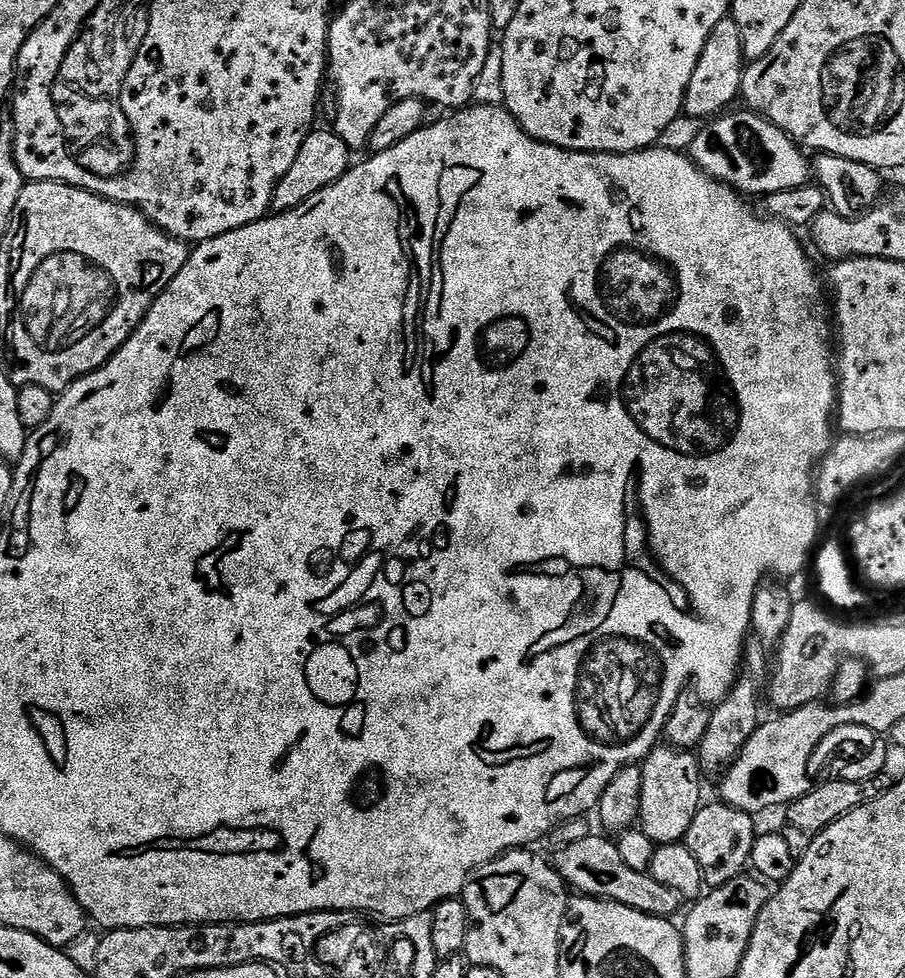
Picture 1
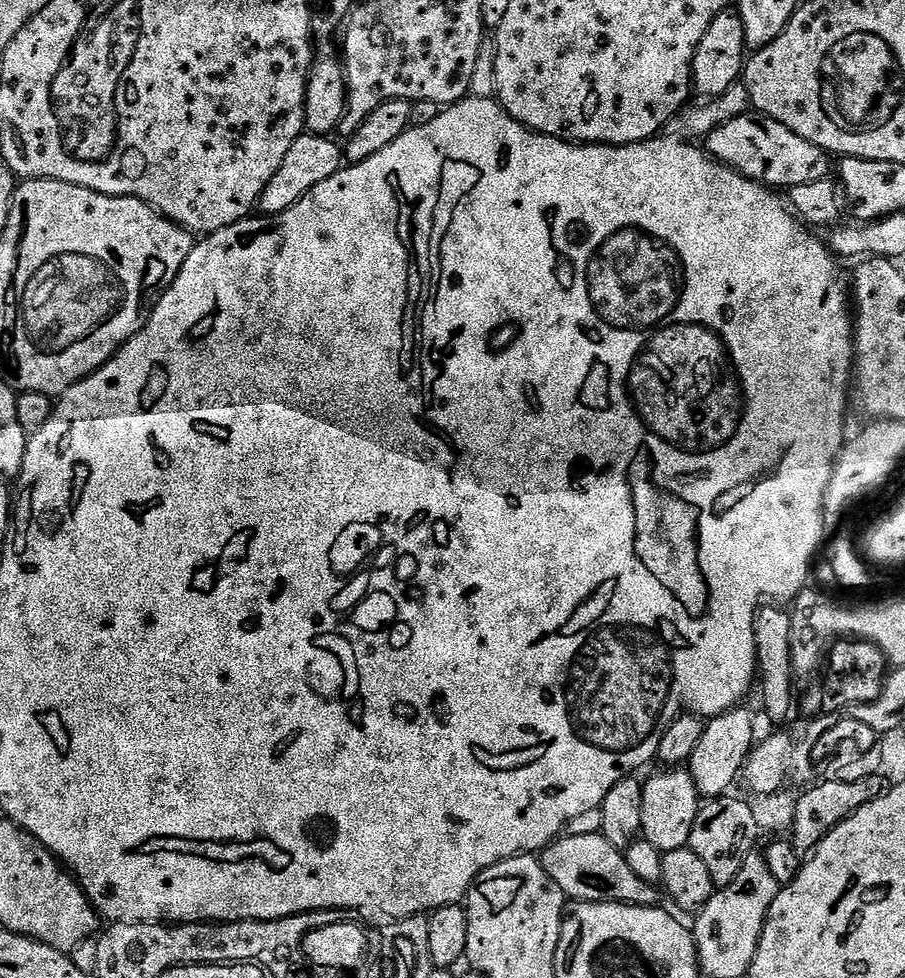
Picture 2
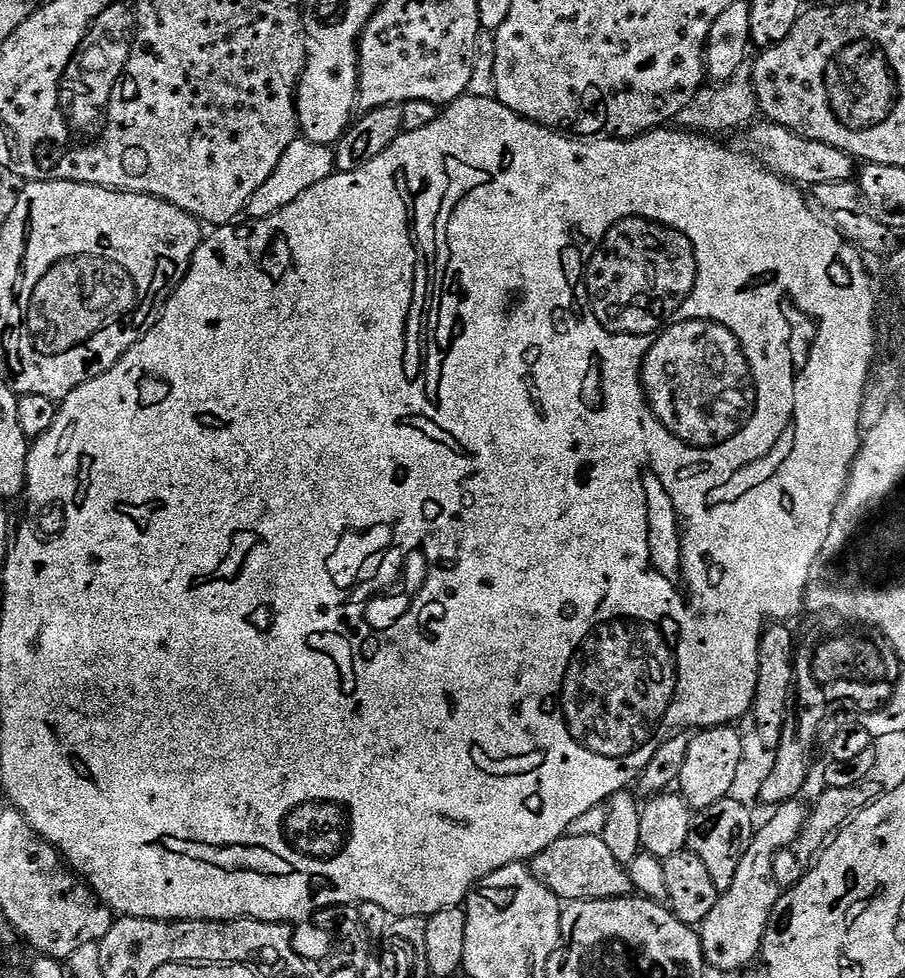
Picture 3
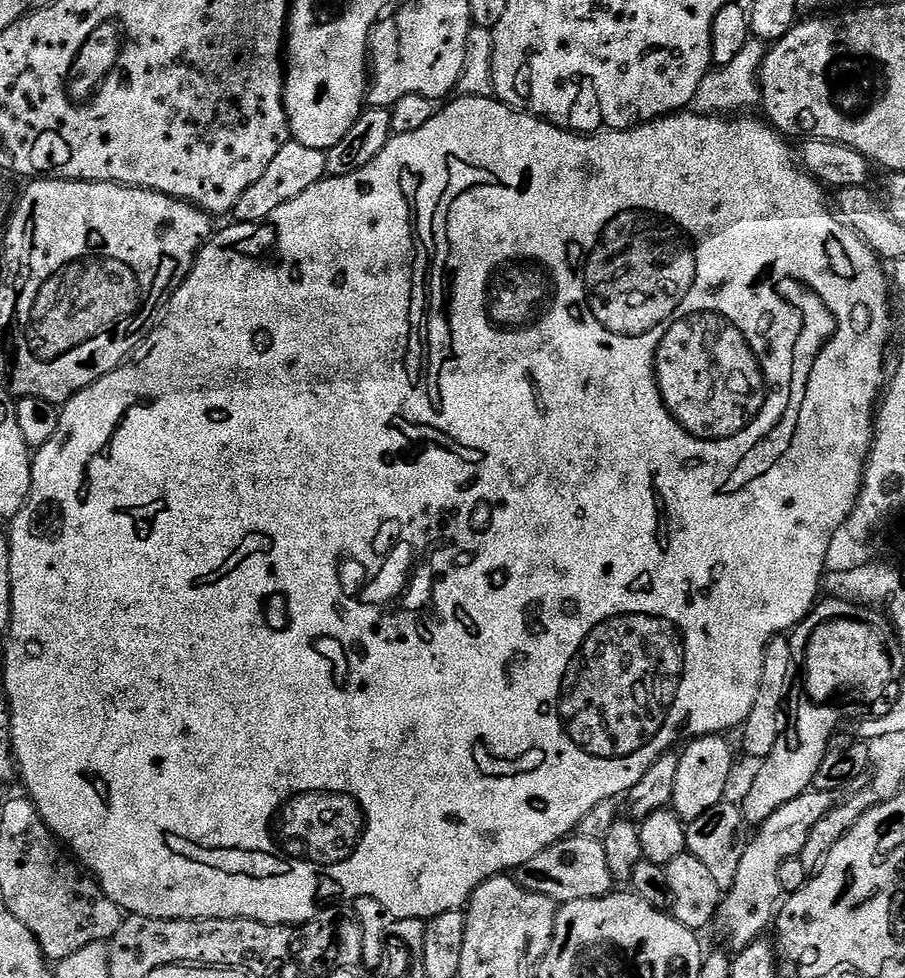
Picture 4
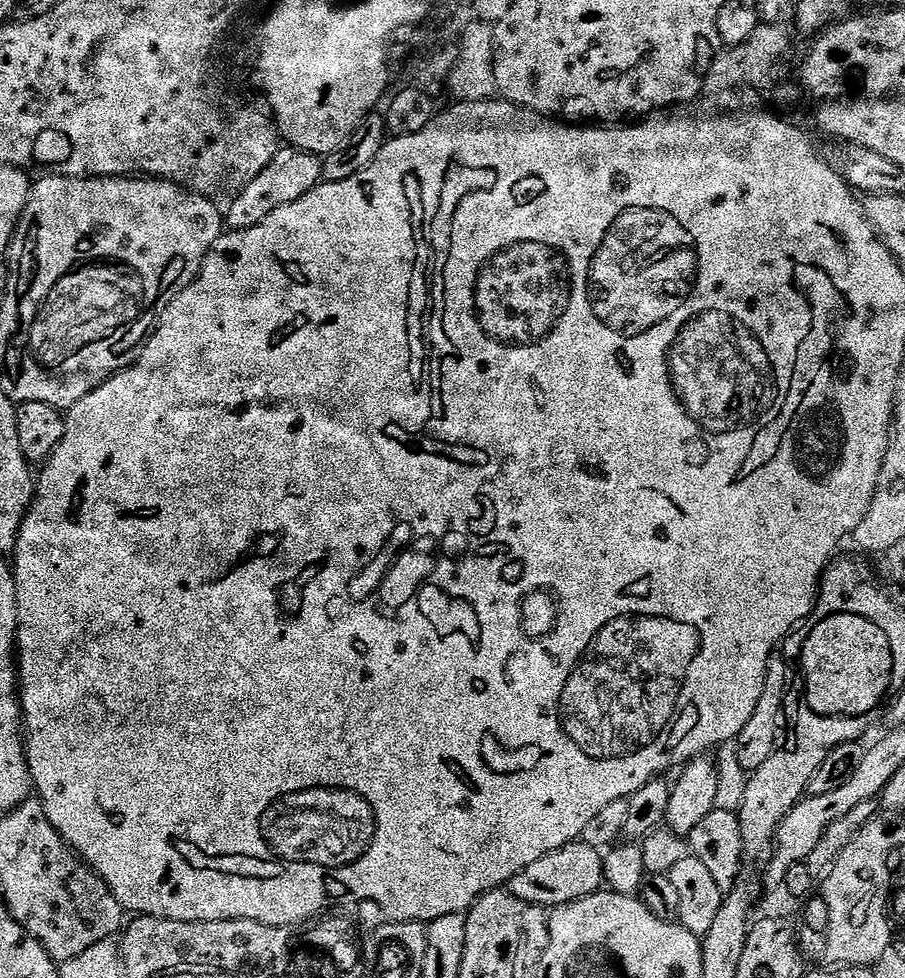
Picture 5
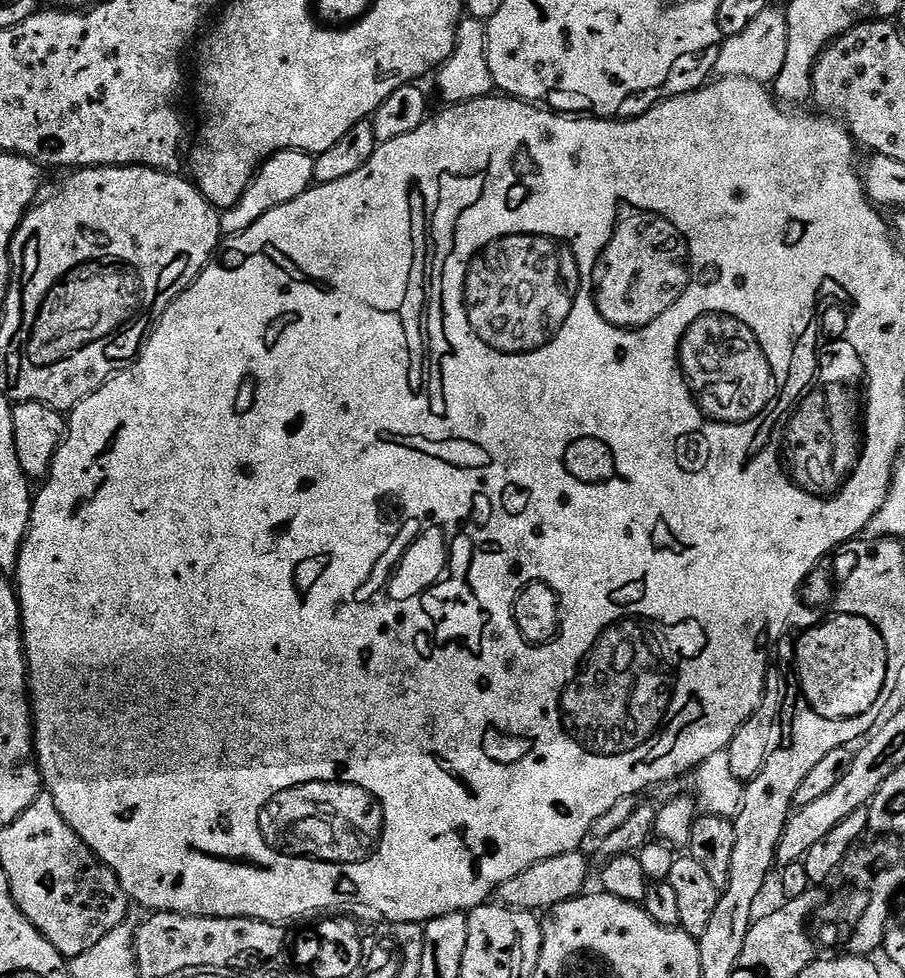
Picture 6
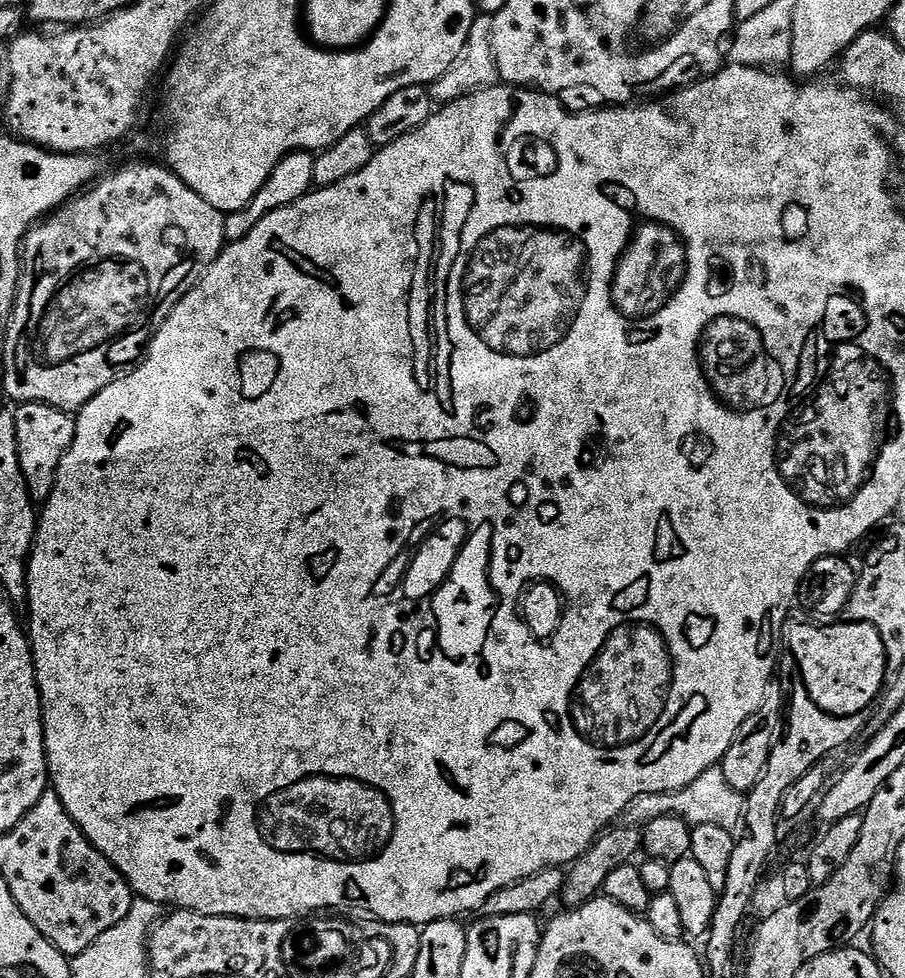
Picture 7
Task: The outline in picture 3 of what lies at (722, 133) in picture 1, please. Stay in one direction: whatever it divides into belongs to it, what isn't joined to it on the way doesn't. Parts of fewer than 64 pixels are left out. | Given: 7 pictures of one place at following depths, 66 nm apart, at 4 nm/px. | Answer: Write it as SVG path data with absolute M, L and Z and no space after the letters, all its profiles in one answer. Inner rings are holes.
M756 122L747 129L743 147L748 155L760 161L775 176L783 176L797 186L822 186L822 182L846 182L852 180L858 164L853 156L810 138L802 138L798 133L783 128L781 124ZM853 171L853 172L852 172ZM805 184L805 185L804 185Z

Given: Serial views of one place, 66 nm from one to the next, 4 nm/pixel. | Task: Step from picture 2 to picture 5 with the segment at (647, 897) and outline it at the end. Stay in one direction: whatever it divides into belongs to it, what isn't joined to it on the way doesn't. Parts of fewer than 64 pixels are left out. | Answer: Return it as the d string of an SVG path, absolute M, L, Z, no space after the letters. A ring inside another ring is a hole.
M583 842L567 844L550 854L542 854L538 862L533 862L526 866L526 870L514 874L514 878L506 885L507 891L522 898L522 902L538 904L545 910L593 896L604 887L604 857L601 849L591 848Z

